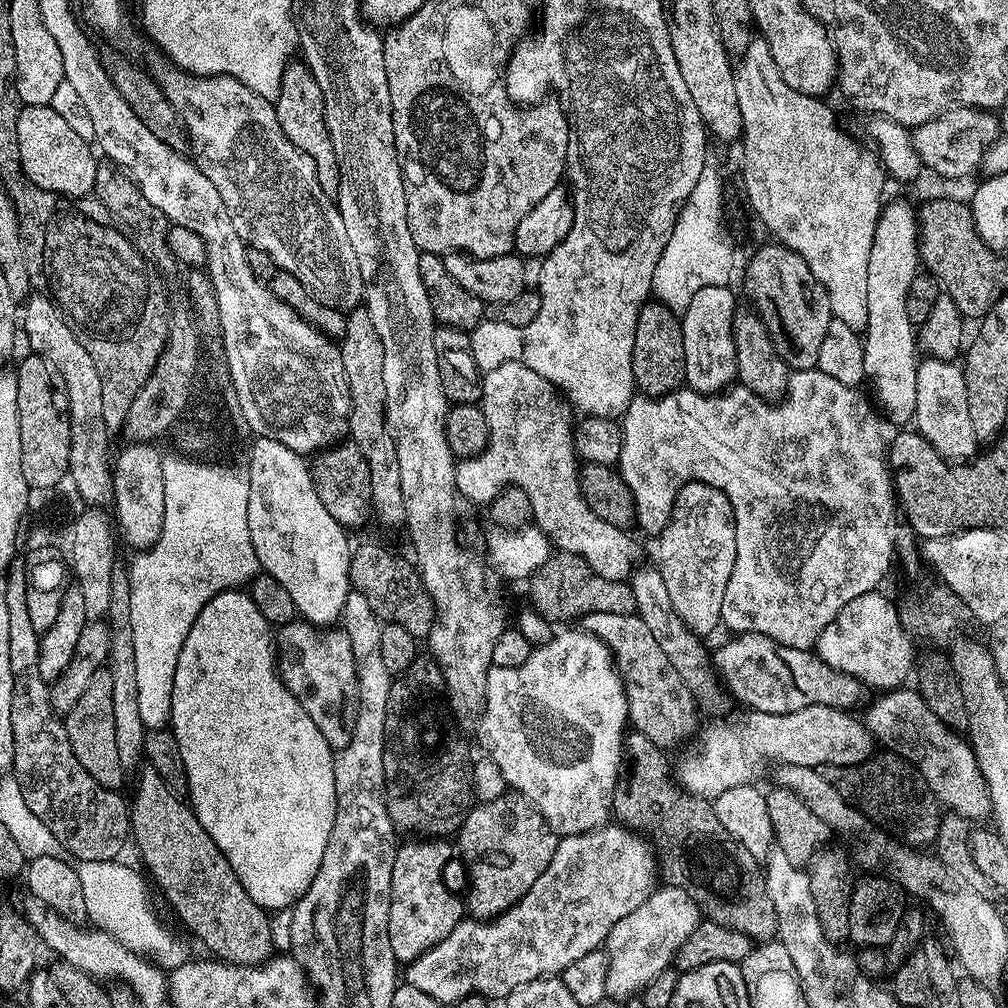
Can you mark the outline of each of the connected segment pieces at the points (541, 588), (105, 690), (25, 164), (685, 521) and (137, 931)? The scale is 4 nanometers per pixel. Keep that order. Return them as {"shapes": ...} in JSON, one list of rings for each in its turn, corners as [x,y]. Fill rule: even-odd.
{"shapes":[[[[553,551],[552,555],[537,572],[532,573],[526,581],[531,607],[540,612],[551,622],[572,620],[594,614],[622,614],[631,616],[636,611],[634,594],[631,586],[623,580],[602,578],[602,574],[594,574],[590,566],[582,558],[569,552]]],[[[107,666],[99,668],[94,672],[85,693],[75,706],[67,711],[64,721],[71,749],[74,750],[78,762],[82,763],[82,768],[104,789],[119,791],[126,776],[126,769],[121,764],[118,746],[115,744],[113,690],[114,680],[110,670]]],[[[47,104],[21,107],[18,118],[18,154],[20,169],[28,176],[34,186],[47,192],[54,192],[65,198],[84,198],[96,187],[97,153],[92,153],[93,145],[74,131],[58,110]]],[[[685,483],[672,501],[667,526],[655,540],[654,567],[661,572],[678,618],[694,635],[707,637],[707,632],[721,627],[726,582],[730,582],[730,574],[734,571],[736,523],[726,494],[709,484]]],[[[114,859],[90,862],[81,867],[79,873],[87,921],[93,927],[110,934],[132,952],[152,958],[158,956],[159,965],[168,970],[174,970],[191,959],[192,952],[187,944],[159,920],[150,906],[147,879],[142,872],[140,874],[136,869],[122,863],[122,860]]]]}

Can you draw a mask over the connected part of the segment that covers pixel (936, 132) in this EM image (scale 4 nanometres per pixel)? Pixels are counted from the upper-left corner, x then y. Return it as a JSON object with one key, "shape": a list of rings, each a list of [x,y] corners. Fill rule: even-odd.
{"shape":[[[957,106],[948,109],[941,116],[930,118],[930,122],[922,122],[918,127],[911,129],[911,133],[914,150],[918,154],[921,165],[927,171],[930,169],[944,178],[964,178],[976,168],[978,170],[981,167],[984,155],[992,144],[999,139],[1000,121],[995,111]]]}

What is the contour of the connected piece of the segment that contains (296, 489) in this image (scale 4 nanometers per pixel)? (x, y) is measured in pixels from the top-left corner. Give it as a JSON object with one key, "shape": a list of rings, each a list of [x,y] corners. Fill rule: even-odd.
{"shape":[[[256,436],[253,441],[252,449],[248,452],[248,468],[246,467],[250,486],[250,498],[246,502],[246,523],[250,526],[250,542],[254,542],[254,554],[258,554],[261,569],[267,575],[278,578],[278,582],[290,590],[290,598],[294,598],[297,613],[308,624],[335,625],[332,623],[341,619],[350,591],[348,571],[353,545],[348,544],[349,533],[344,525],[330,518],[330,510],[322,506],[322,498],[318,498],[318,490],[312,481],[309,461],[301,453],[290,450],[290,446],[282,446],[282,442],[274,438]]]}

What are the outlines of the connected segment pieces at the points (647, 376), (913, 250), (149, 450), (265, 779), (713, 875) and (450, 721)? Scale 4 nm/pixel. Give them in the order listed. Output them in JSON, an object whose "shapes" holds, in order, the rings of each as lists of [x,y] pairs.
{"shapes":[[[[649,299],[638,310],[638,326],[634,330],[632,369],[637,389],[646,396],[665,396],[684,384],[686,346],[682,338],[681,317],[670,311],[659,300]]],[[[896,202],[881,209],[878,225],[875,226],[874,241],[870,248],[869,269],[867,270],[866,296],[867,296],[867,326],[863,331],[864,375],[873,384],[876,396],[885,409],[885,416],[895,427],[902,428],[909,425],[914,419],[917,410],[917,366],[918,344],[916,341],[916,328],[910,322],[906,311],[906,296],[910,285],[920,270],[919,259],[919,225],[915,212],[906,204]]],[[[129,443],[128,448],[124,448],[120,452],[120,457],[115,457],[114,467],[112,469],[112,504],[114,511],[114,520],[118,525],[119,535],[126,543],[132,547],[132,550],[143,550],[150,548],[154,542],[158,542],[158,538],[162,534],[162,518],[166,510],[166,490],[162,486],[162,462],[164,456],[162,452],[156,449],[155,443],[146,444]]],[[[244,590],[223,592],[206,606],[194,618],[194,626],[190,626],[190,634],[186,634],[186,642],[182,642],[182,650],[178,654],[178,666],[174,670],[174,694],[172,695],[172,719],[170,730],[178,742],[178,750],[182,750],[182,766],[188,779],[187,799],[190,801],[192,812],[202,822],[206,834],[214,838],[218,850],[226,854],[230,866],[234,866],[234,874],[238,874],[238,882],[246,886],[246,894],[258,902],[265,910],[291,909],[296,901],[303,898],[306,890],[310,890],[310,882],[318,874],[318,866],[322,866],[322,854],[328,845],[330,830],[334,828],[336,817],[336,791],[334,790],[334,750],[322,738],[322,730],[314,726],[310,714],[302,710],[298,698],[290,694],[284,684],[284,679],[278,671],[278,644],[274,639],[273,625],[262,618],[262,610],[254,606],[251,595]]],[[[632,730],[625,735],[611,815],[633,830],[652,832],[651,839],[664,847],[658,852],[663,871],[665,868],[672,872],[671,883],[687,892],[707,919],[718,922],[718,926],[738,930],[738,934],[746,934],[753,942],[773,939],[776,936],[774,906],[767,896],[752,896],[750,889],[736,885],[740,880],[741,856],[737,845],[729,840],[728,831],[718,822],[715,807],[705,797],[691,796],[677,787],[670,775],[670,762],[664,756],[646,734]]],[[[418,654],[410,662],[410,666],[406,666],[406,670],[393,679],[390,686],[390,702],[386,702],[386,730],[384,731],[384,801],[386,802],[386,810],[392,819],[393,829],[399,830],[401,833],[403,833],[402,831],[412,832],[408,834],[415,834],[420,838],[448,838],[458,833],[468,816],[468,812],[474,807],[472,795],[473,761],[468,760],[468,744],[460,737],[460,732],[456,729],[458,724],[449,709],[447,695],[448,687],[444,681],[444,675],[439,666],[436,665],[435,660],[432,659],[431,655]]]]}

